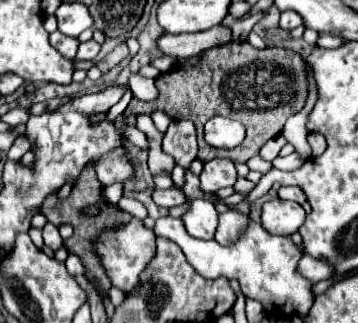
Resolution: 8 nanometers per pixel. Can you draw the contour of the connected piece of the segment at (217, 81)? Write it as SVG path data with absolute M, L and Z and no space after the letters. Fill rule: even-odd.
M228 42L228 44L222 44L218 48L208 50L198 66L178 66L178 70L170 70L166 74L160 74L158 76L158 90L160 90L160 94L152 102L142 102L142 100L132 98L128 108L124 110L124 116L128 118L128 116L152 114L156 110L162 110L174 120L192 120L194 126L196 126L198 146L200 146L198 160L208 162L212 158L230 158L234 162L246 162L252 156L258 156L258 152L266 144L266 140L270 140L270 138L274 138L274 136L278 136L282 132L282 126L284 126L288 116L302 110L302 106L306 102L308 84L306 84L304 60L300 58L300 54L284 50L284 48L256 50L248 42ZM212 116L224 116L224 118L230 118L230 120L240 120L246 126L246 140L234 150L222 150L222 148L208 146L204 142L202 128L204 128L206 120L210 120Z

